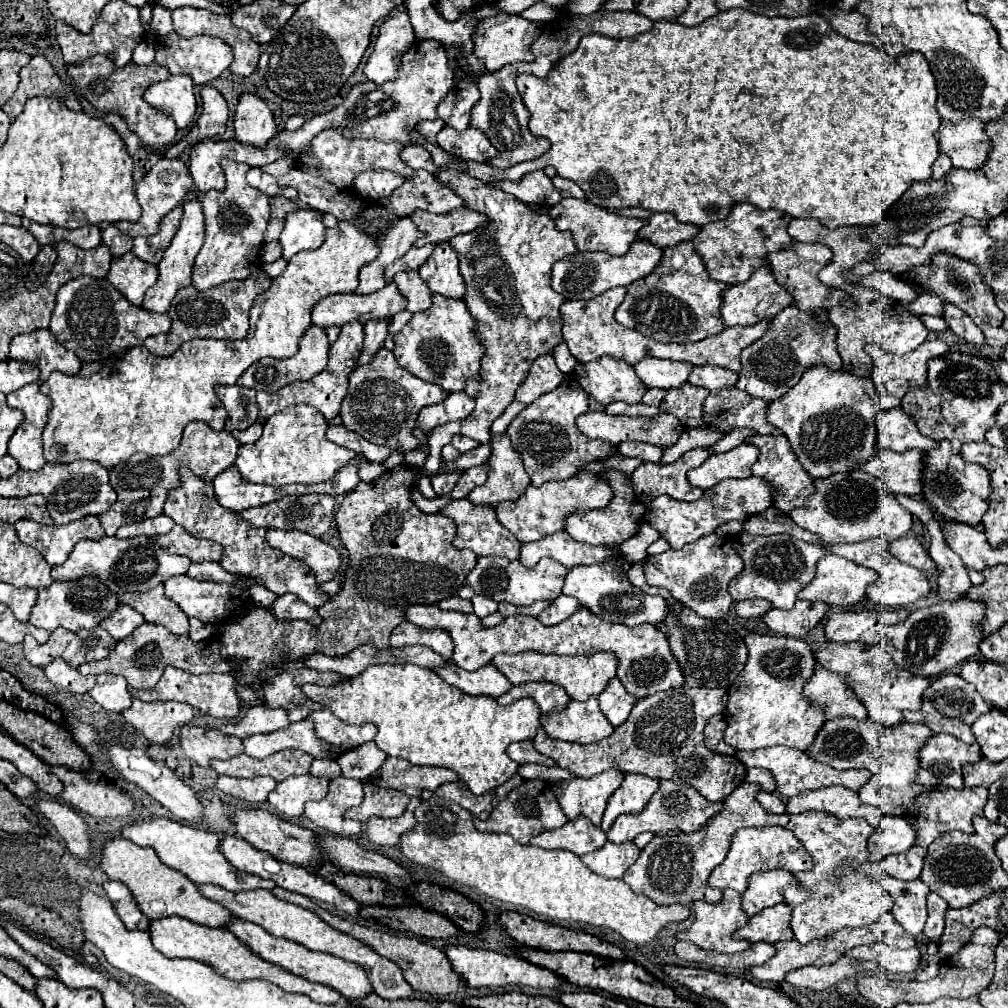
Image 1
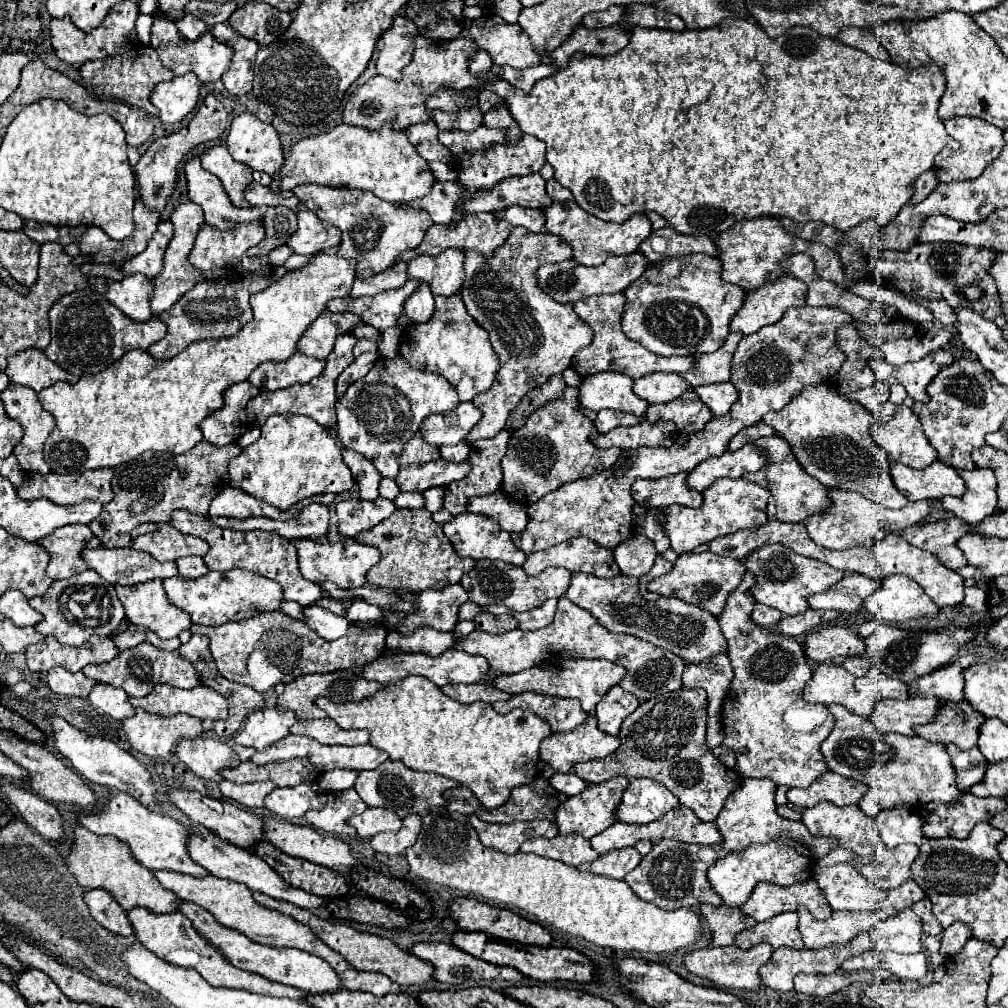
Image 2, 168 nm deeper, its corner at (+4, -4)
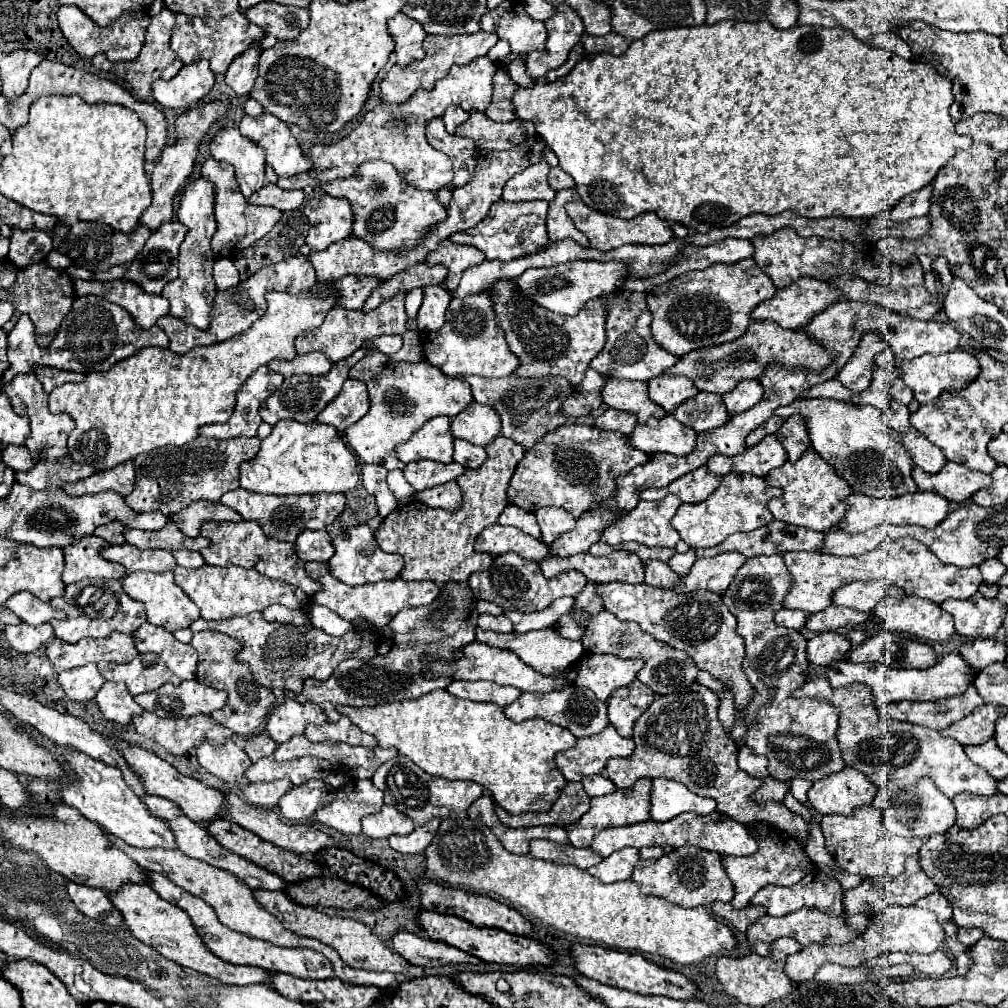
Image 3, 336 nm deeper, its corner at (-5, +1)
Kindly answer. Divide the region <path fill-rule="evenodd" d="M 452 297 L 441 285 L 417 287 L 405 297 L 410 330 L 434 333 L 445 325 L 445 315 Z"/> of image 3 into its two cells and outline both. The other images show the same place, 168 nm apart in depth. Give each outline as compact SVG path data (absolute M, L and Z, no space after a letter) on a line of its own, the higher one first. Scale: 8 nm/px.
M441 285L424 287L424 298L417 311L419 333L434 333L445 325L445 315L452 297Z
M417 287L405 297L406 314L409 319L410 330L418 330L417 311L421 307L424 298L424 287Z

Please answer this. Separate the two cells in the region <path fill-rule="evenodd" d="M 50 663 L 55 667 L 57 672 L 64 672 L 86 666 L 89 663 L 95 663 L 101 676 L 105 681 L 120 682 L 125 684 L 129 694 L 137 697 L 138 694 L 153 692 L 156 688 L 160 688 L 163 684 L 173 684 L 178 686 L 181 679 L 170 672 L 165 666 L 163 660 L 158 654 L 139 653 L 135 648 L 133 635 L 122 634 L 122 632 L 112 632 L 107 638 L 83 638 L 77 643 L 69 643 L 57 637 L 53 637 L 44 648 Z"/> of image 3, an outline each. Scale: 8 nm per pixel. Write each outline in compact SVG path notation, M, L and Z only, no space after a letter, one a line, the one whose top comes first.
M112 632L107 638L83 638L77 643L69 643L61 640L57 637L53 637L46 647L44 648L46 655L48 656L50 663L55 667L57 672L64 672L72 670L72 668L78 668L86 666L89 663L116 663L126 664L127 661L133 660L139 655L139 651L135 648L133 635L122 634L122 632Z
M139 653L126 664L101 663L96 664L105 681L125 684L129 694L137 697L138 694L153 692L163 684L178 686L181 679L170 672L158 654Z

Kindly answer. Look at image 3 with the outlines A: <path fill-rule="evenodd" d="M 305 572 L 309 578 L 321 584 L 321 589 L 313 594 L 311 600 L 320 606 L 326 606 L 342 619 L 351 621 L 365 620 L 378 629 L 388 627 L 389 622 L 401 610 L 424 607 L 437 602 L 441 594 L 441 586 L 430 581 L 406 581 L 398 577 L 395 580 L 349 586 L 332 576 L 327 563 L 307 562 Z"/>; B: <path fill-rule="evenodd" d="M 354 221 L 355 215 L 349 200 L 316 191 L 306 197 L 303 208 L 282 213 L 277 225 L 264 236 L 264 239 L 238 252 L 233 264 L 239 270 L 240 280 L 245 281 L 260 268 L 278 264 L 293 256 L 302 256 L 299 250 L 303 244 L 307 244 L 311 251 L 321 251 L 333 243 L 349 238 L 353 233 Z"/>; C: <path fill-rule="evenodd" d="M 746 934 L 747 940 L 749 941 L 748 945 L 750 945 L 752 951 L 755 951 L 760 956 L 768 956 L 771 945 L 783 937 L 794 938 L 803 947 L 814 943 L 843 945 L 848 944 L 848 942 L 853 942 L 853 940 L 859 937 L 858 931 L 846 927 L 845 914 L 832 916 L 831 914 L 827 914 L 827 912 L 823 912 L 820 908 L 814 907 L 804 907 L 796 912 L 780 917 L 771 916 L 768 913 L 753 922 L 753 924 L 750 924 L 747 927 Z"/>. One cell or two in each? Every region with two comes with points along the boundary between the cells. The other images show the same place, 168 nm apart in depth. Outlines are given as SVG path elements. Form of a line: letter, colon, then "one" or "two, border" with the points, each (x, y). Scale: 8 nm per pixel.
A: one
B: two, border (303, 208), (303, 213), (309, 224), (305, 237), (306, 243)
C: one

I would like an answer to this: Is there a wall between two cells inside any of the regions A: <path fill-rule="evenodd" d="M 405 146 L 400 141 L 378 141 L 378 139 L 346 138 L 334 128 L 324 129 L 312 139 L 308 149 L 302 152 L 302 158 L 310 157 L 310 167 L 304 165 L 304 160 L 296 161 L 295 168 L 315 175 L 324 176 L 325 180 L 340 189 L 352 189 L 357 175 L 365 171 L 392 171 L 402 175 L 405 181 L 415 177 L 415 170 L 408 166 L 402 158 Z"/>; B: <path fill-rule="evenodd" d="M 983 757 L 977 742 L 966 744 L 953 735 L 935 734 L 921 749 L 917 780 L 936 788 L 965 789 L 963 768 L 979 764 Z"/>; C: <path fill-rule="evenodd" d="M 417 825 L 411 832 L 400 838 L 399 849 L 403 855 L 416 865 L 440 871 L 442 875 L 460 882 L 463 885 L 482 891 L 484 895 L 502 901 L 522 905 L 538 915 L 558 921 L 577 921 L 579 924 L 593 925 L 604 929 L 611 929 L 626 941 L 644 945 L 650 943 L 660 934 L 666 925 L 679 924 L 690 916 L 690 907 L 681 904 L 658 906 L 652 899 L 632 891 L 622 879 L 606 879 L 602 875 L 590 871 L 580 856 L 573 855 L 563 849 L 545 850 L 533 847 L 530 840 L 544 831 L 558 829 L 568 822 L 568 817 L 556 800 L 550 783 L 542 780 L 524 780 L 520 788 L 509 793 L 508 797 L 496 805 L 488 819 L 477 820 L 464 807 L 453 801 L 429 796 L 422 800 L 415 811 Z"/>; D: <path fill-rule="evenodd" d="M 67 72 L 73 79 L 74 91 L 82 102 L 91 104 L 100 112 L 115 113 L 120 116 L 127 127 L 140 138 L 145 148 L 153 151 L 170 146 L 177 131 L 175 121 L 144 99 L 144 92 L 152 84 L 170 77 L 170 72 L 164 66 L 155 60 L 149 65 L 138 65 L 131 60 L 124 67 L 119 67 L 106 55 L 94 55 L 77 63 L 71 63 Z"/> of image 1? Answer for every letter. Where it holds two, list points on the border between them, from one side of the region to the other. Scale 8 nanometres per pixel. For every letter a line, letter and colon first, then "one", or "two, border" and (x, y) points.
A: one
B: one
C: two, border (474, 819), (474, 825), (481, 831), (507, 833), (521, 844), (528, 844)
D: one

